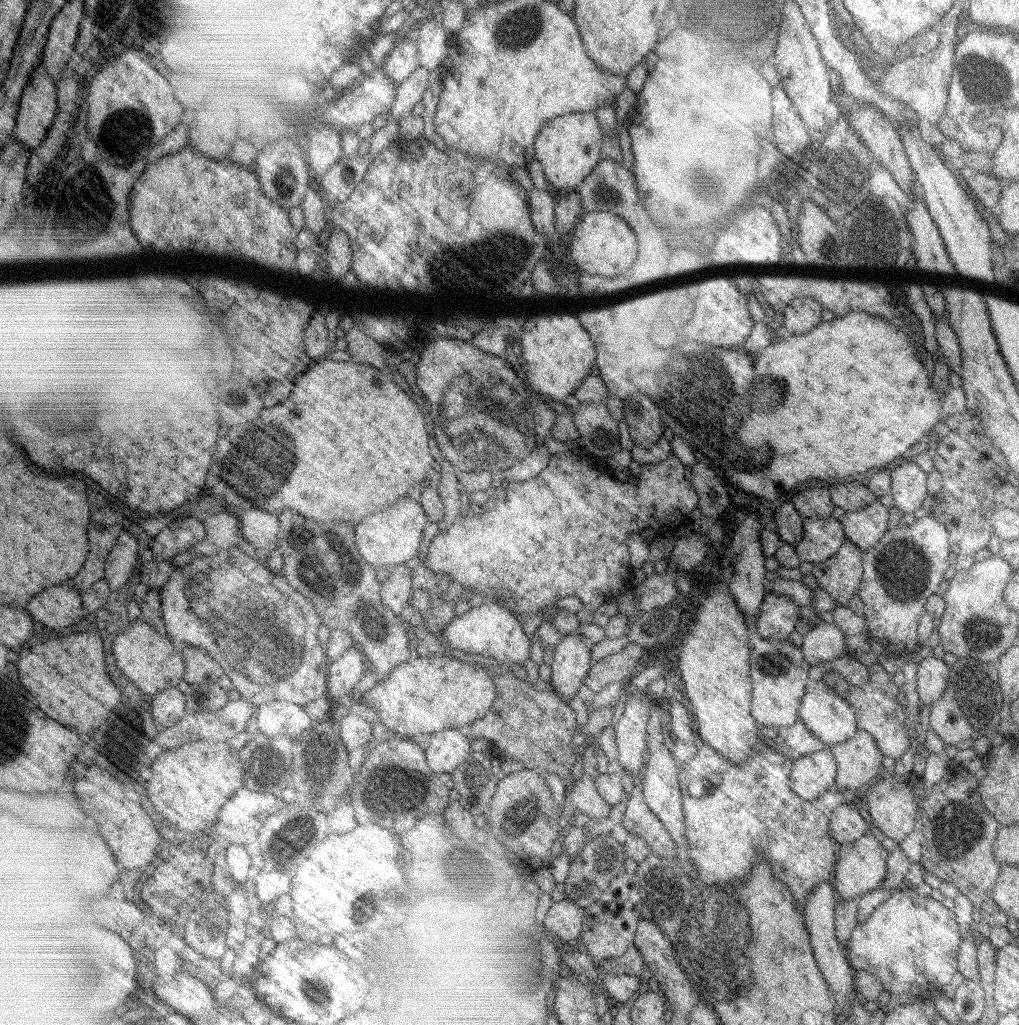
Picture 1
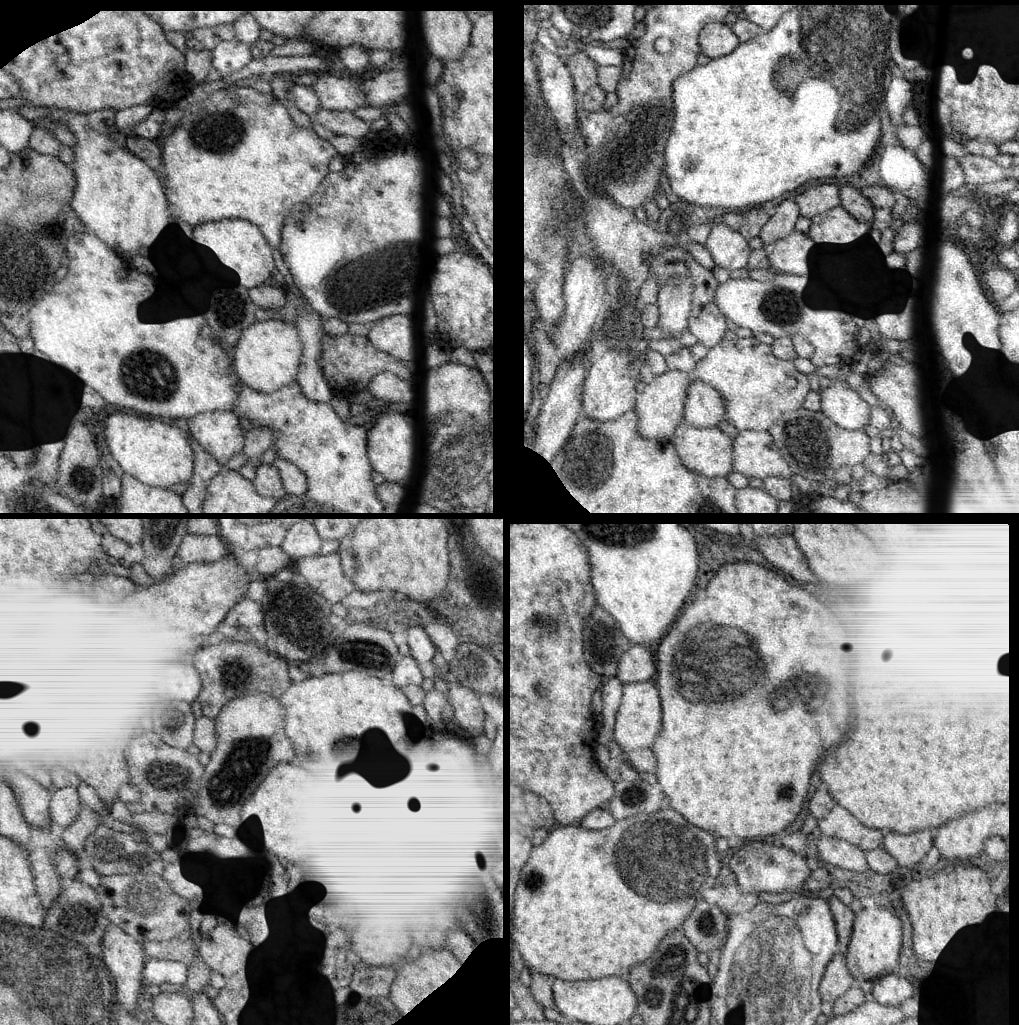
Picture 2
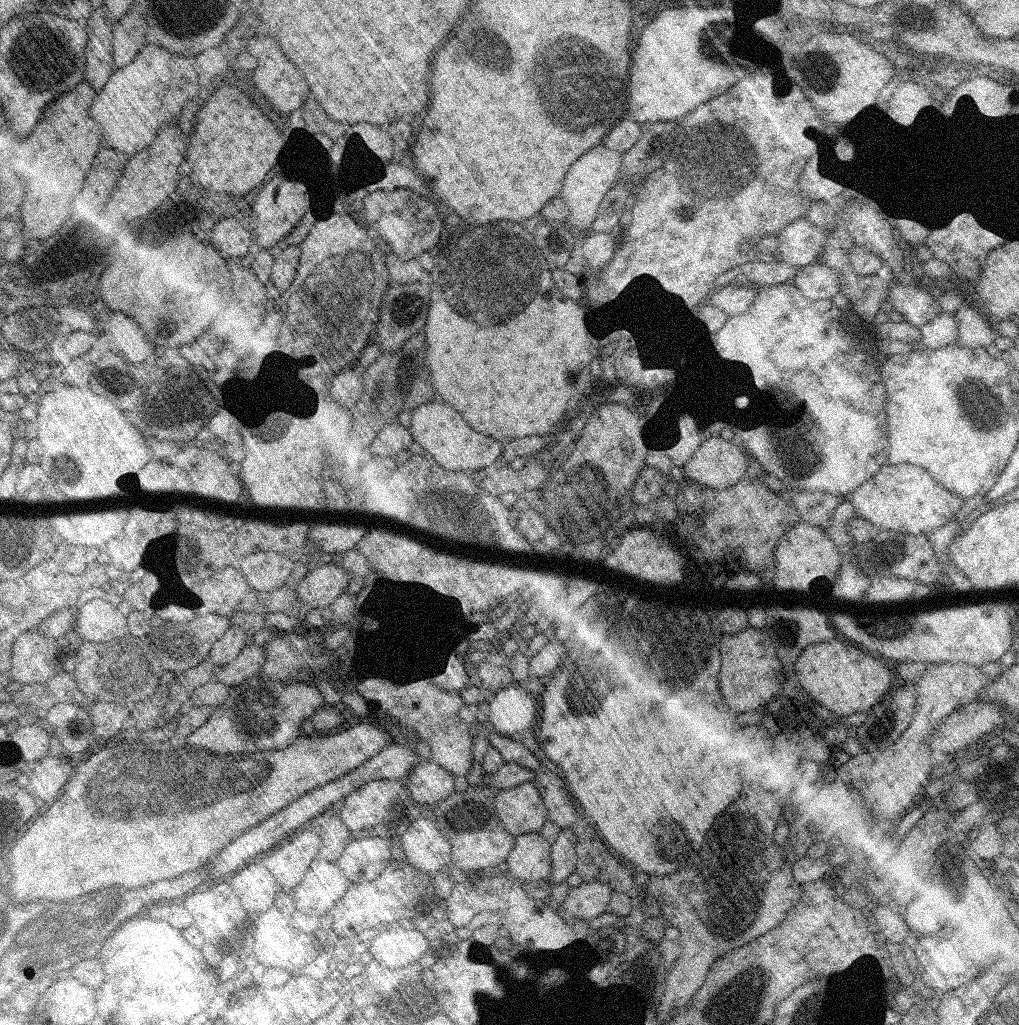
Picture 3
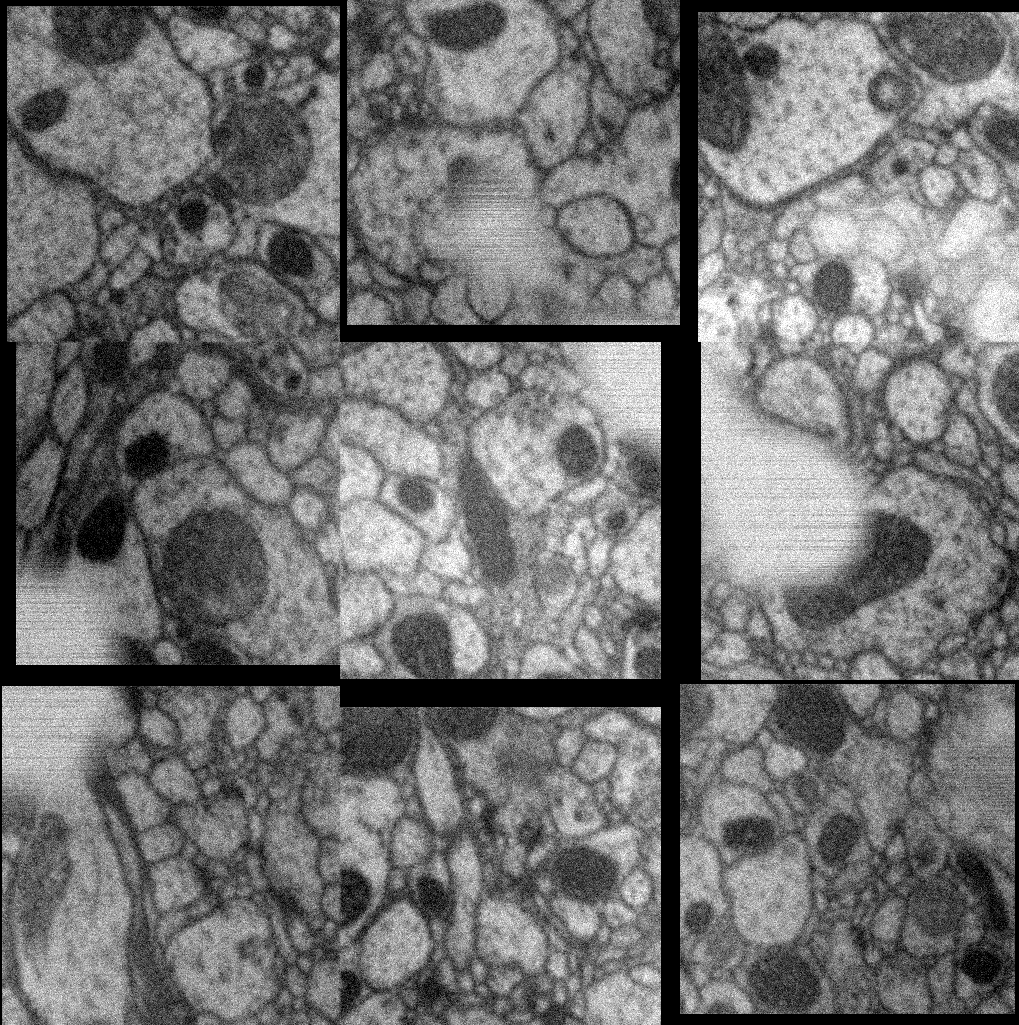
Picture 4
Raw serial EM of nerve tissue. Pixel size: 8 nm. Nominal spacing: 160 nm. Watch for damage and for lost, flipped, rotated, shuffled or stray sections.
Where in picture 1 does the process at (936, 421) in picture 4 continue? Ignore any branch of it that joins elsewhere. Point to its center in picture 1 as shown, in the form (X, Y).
(556, 351)

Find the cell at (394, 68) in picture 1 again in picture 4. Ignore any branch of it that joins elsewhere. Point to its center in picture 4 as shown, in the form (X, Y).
(379, 71)

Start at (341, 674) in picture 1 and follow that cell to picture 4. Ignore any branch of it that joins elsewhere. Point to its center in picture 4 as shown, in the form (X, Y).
(731, 650)

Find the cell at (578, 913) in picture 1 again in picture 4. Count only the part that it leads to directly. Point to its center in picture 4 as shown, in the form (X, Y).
(885, 926)

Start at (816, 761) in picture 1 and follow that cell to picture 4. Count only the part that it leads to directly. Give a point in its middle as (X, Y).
(145, 810)

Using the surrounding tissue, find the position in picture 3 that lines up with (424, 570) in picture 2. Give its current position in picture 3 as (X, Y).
(133, 272)

